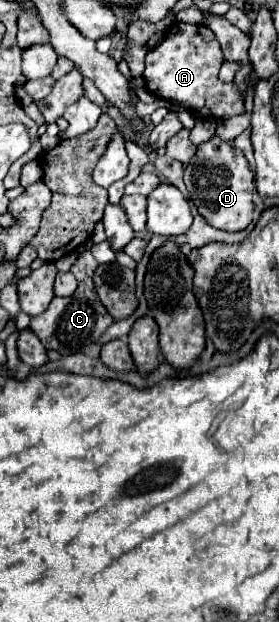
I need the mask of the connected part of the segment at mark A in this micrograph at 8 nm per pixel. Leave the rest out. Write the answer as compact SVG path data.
M175 21L165 33L163 41L147 51L143 79L155 99L185 105L197 119L229 119L243 115L245 105L235 83L223 83L219 69L223 65L223 51L215 33L205 25L189 25Z

